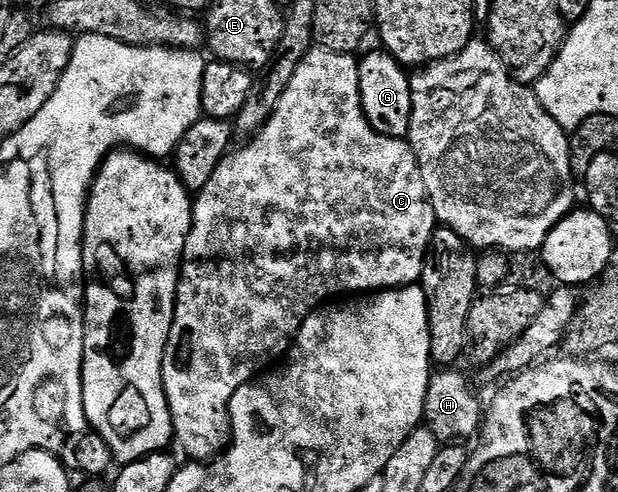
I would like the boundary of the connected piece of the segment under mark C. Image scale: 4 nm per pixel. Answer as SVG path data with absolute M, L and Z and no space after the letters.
M313 47L306 58L302 58L298 70L294 70L294 78L290 78L286 94L282 94L282 102L278 102L274 114L270 114L270 122L262 126L257 136L241 143L239 147L229 151L218 170L210 174L210 182L202 186L202 190L192 201L192 229L186 238L184 259L180 265L180 281L176 287L174 322L170 326L170 338L166 342L162 362L162 382L172 415L175 443L180 443L188 458L196 462L207 462L227 449L230 443L228 407L234 394L243 384L253 383L255 376L252 375L255 372L263 373L281 359L279 356L283 352L285 355L291 349L292 341L296 339L309 312L333 298L344 298L349 294L371 294L417 283L424 272L424 260L428 256L432 235L438 227L434 206L428 201L420 167L407 139L399 140L378 134L370 126L370 122L366 122L366 114L360 101L360 65L355 55Z

